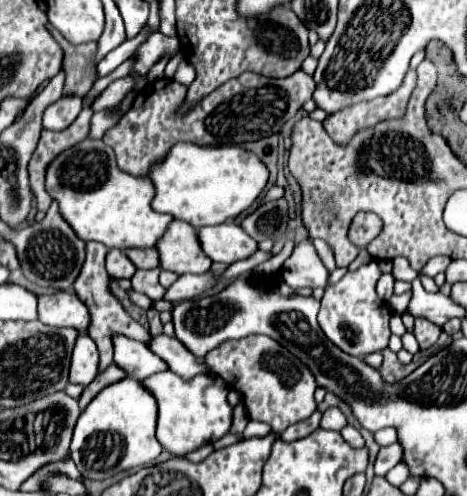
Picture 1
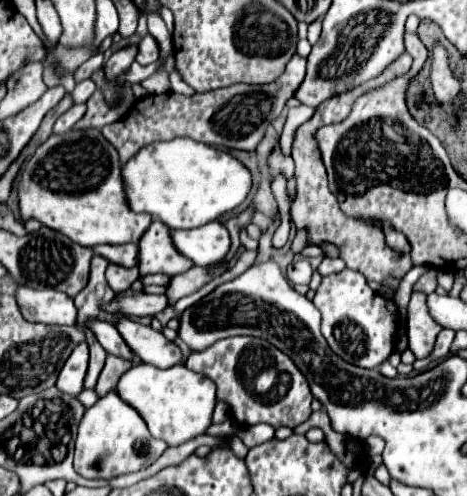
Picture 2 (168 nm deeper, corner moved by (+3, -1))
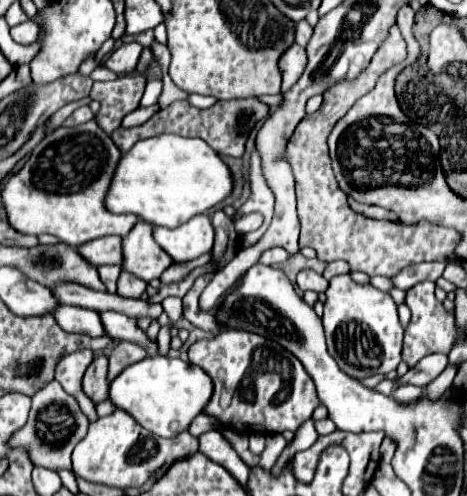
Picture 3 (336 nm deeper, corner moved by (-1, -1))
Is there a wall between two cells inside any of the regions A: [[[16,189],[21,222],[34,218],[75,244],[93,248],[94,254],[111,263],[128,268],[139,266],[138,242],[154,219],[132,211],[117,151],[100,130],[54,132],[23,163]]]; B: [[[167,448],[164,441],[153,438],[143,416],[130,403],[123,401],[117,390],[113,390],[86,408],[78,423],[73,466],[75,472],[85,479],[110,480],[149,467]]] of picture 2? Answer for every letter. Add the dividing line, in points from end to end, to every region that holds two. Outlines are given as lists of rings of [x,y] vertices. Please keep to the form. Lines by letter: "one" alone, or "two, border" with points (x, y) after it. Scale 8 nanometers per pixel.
A: two, border (137, 244), (135, 242), (126, 242), (124, 244), (105, 243), (95, 244), (92, 247)
B: one

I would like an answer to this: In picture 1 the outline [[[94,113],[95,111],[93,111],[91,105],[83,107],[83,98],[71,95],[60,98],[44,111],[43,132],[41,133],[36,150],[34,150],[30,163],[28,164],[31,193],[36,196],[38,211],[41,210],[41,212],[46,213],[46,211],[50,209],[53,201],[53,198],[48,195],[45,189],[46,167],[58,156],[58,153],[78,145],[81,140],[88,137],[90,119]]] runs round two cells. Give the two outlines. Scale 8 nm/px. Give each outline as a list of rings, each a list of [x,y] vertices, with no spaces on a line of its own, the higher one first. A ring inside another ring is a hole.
[[[78,96],[62,97],[48,106],[43,113],[43,129],[61,131],[76,120],[83,107],[83,98]]]
[[[88,105],[82,107],[82,111],[68,128],[61,131],[43,129],[36,150],[28,164],[31,193],[36,196],[38,211],[46,213],[53,201],[45,189],[46,167],[58,156],[58,153],[78,145],[81,140],[88,137],[90,119],[94,113],[91,105]]]

